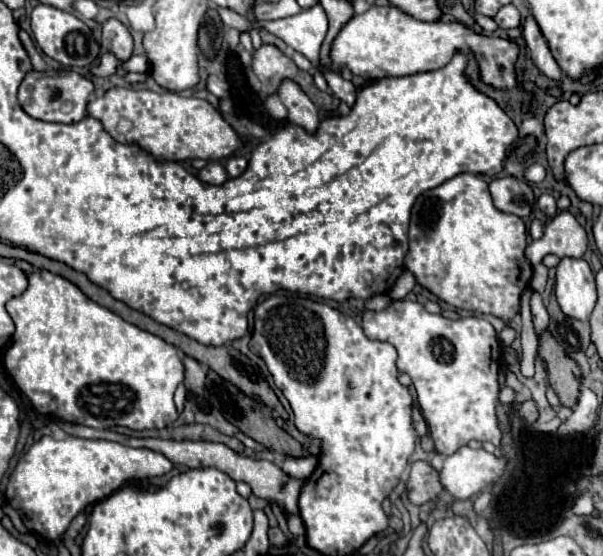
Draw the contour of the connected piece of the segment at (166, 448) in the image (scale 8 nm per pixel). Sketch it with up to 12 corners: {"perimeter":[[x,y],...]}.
{"perimeter":[[128,437],[191,469],[215,467],[245,481],[287,515],[299,515],[295,479],[271,461],[211,441]]}

